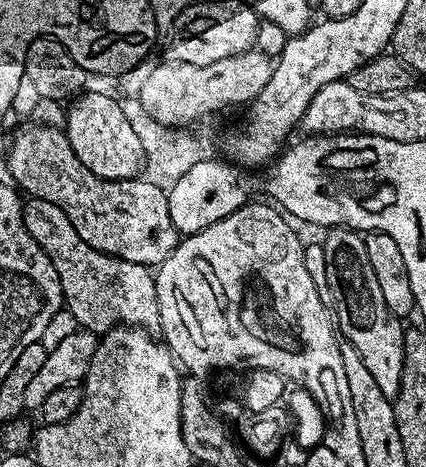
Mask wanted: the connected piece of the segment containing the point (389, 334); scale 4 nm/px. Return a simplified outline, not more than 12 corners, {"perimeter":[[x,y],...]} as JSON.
{"perimeter":[[365,235],[323,239],[340,338],[393,400],[406,328],[383,302]]}

